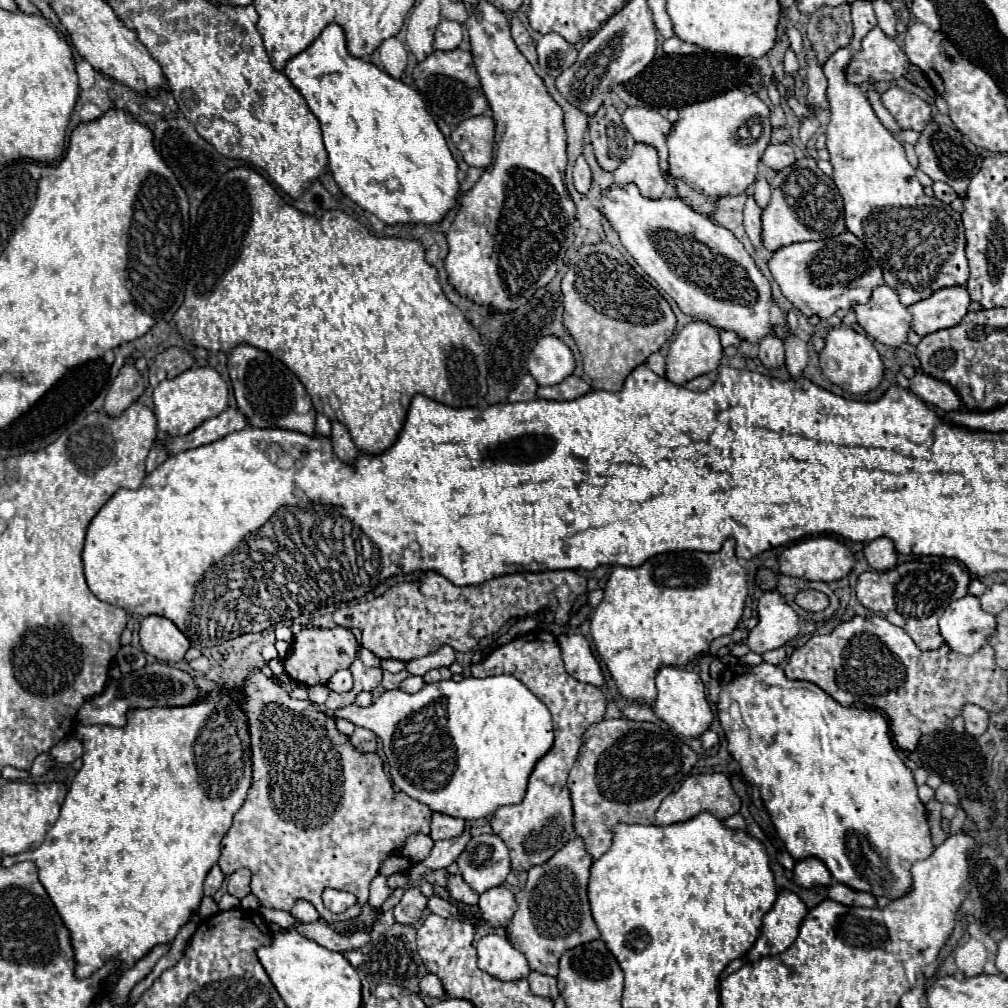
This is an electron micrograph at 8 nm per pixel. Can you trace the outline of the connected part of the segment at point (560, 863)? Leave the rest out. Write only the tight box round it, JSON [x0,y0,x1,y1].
[507,838,599,976]

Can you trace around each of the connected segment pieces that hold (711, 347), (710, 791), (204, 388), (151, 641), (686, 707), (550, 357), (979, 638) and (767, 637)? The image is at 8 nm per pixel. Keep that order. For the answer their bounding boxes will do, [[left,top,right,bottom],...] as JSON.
[[667,322,721,384],[655,774,741,826],[153,368,227,436],[139,616,191,662],[653,666,713,738],[527,336,575,386],[939,596,995,654],[747,592,799,654]]

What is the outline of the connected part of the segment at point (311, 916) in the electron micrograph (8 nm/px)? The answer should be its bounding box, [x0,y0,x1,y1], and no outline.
[290,900,319,922]

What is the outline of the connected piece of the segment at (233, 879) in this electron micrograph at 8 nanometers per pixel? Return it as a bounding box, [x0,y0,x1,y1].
[229,868,251,898]

